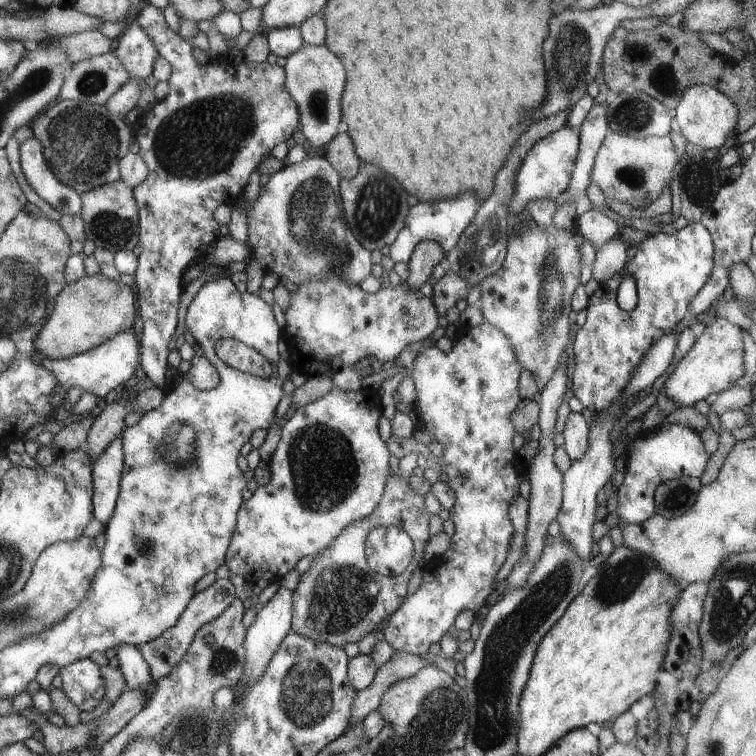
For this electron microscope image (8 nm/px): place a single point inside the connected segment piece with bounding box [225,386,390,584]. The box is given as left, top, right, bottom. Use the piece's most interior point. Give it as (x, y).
(330, 467)

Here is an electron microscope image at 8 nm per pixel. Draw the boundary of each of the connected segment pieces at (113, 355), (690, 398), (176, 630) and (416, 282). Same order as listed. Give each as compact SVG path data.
M130 328L122 333L116 333L114 337L94 349L68 358L51 359L38 351L31 351L27 356L33 363L43 366L55 374L57 387L53 390L49 401L52 405L60 405L66 401L66 394L72 387L80 387L83 391L92 392L102 399L114 394L115 388L130 379L136 368L140 366L142 346L141 340L136 338L134 330Z
M716 317L709 322L703 331L703 335L695 340L687 354L679 360L676 369L665 382L664 389L668 398L682 404L682 407L693 406L695 402L705 399L709 394L725 391L726 388L735 385L740 376L744 376L744 329L728 322L728 320Z
M228 577L218 578L216 581L208 586L206 589L196 592L196 596L187 606L185 612L179 618L179 621L166 632L162 633L158 638L148 641L144 645L139 646L139 650L143 653L143 657L147 659L151 666L151 673L156 678L156 683L162 677L165 677L174 668L185 655L189 644L193 641L197 630L207 622L214 620L220 616L236 598L236 588L232 580Z
M435 239L420 241L412 251L409 263L409 275L406 284L412 290L420 289L422 284L432 281L432 270L437 264L445 262L445 250Z

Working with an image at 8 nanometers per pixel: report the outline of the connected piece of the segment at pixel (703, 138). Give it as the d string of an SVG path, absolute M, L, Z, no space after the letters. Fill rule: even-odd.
M697 83L689 87L675 108L675 126L681 129L688 142L696 144L701 150L717 148L724 151L735 135L738 122L739 108L734 100L716 87L706 84Z

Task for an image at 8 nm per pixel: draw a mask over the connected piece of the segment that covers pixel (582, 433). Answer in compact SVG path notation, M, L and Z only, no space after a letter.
M571 412L565 421L563 447L570 460L580 460L589 447L589 426L581 412Z

